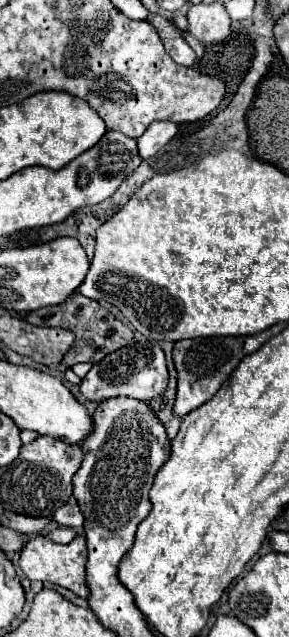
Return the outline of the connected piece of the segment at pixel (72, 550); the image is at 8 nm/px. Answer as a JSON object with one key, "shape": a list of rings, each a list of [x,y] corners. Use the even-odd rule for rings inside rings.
{"shape":[[[80,534],[74,542],[62,546],[52,542],[50,538],[44,536],[34,536],[30,540],[30,544],[26,544],[26,548],[20,554],[20,568],[26,574],[26,578],[30,580],[46,580],[52,584],[58,584],[62,588],[68,588],[70,592],[74,592],[76,596],[86,598],[88,596],[88,586],[86,586],[86,574],[84,574],[84,566],[86,566],[86,540],[84,534]]]}

